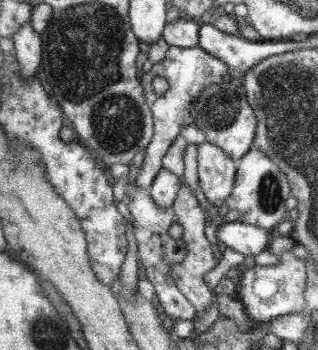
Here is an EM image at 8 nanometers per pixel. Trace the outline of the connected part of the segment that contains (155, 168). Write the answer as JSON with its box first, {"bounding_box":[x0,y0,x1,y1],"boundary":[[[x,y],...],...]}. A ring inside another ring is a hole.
{"bounding_box":[135,45,234,190],"boundary":[[[170,45],[166,57],[160,63],[155,63],[150,71],[143,73],[142,84],[145,85],[146,99],[149,100],[149,107],[153,111],[154,135],[153,141],[146,146],[143,164],[136,177],[135,187],[148,190],[153,187],[153,180],[162,169],[161,159],[174,144],[180,130],[190,123],[196,123],[198,96],[201,92],[212,85],[231,81],[234,81],[234,78],[230,76],[228,65],[199,46],[181,48]],[[158,75],[162,75],[169,84],[169,89],[161,96],[154,94],[152,86],[152,79]]]}

